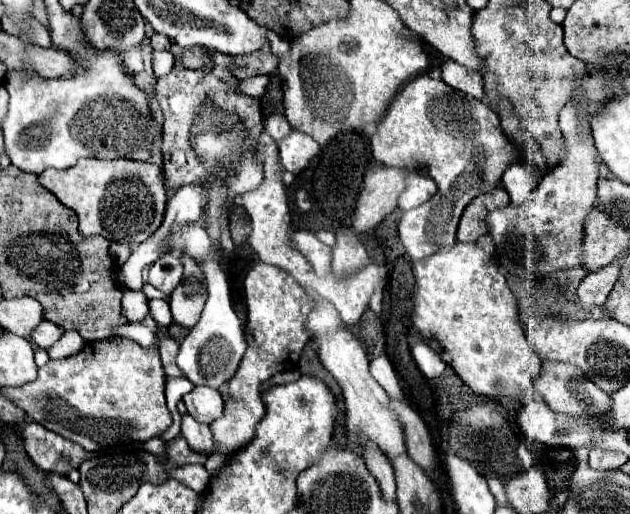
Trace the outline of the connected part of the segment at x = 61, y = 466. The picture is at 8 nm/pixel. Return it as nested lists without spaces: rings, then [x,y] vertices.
[[[22,422],[18,424],[18,430],[24,436],[28,456],[46,472],[68,476],[72,470],[78,470],[84,460],[88,460],[88,452],[82,446],[46,430],[42,424]]]

